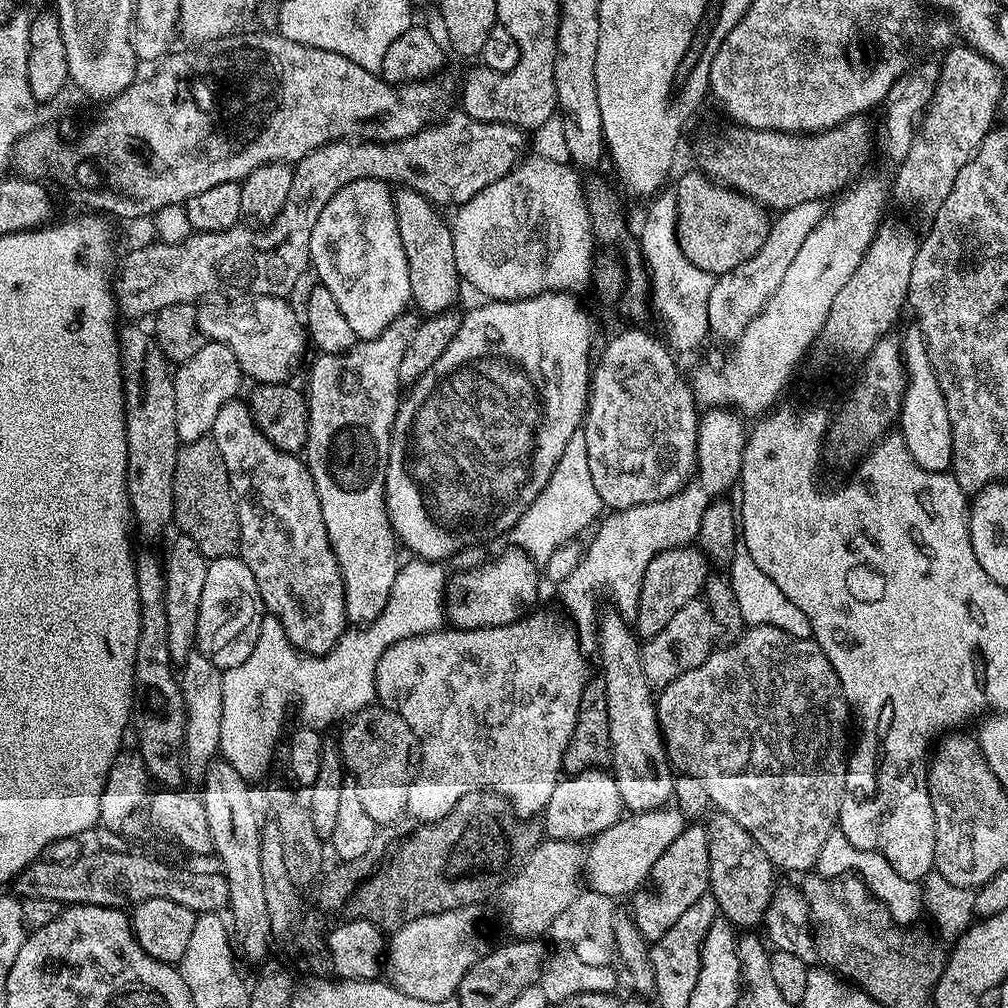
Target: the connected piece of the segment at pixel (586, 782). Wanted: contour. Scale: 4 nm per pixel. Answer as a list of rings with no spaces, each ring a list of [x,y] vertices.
[[[593,770],[577,776],[562,778],[550,794],[542,813],[542,832],[550,840],[591,841],[598,834],[610,830],[625,815],[618,782],[608,770]]]

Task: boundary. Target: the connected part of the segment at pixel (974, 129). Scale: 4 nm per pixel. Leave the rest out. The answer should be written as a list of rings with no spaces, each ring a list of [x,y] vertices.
[[[967,44],[957,45],[947,49],[932,102],[920,121],[910,150],[899,163],[896,184],[894,180],[895,199],[897,196],[904,204],[921,204],[928,214],[939,210],[962,166],[972,160],[980,143],[992,131],[997,123],[998,105],[1005,95],[1000,68]]]

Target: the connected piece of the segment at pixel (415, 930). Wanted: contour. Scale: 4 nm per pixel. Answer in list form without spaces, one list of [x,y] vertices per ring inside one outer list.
[[[466,908],[456,912],[430,914],[422,918],[414,918],[406,922],[406,927],[396,940],[386,946],[386,980],[402,994],[410,994],[410,998],[422,998],[422,1002],[442,1002],[453,999],[460,991],[462,978],[478,962],[482,955],[480,936],[476,933],[476,924],[472,921],[473,913]]]

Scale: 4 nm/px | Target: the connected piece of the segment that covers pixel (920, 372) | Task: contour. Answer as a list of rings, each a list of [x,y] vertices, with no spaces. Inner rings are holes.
[[[919,326],[911,327],[905,330],[900,340],[900,351],[908,373],[908,385],[904,388],[904,397],[900,403],[898,435],[904,439],[906,450],[910,450],[914,462],[918,462],[922,470],[948,472],[952,467],[952,431],[950,414],[946,410],[946,398],[942,394],[942,386],[938,386],[926,338]]]

